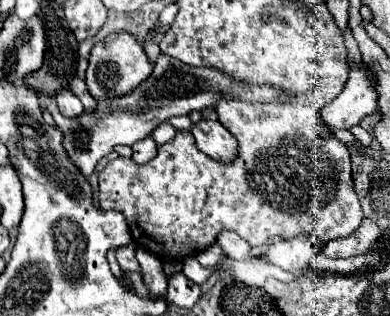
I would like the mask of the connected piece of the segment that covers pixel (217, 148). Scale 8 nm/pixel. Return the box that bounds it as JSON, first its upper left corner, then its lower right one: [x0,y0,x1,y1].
[191,120,237,162]

